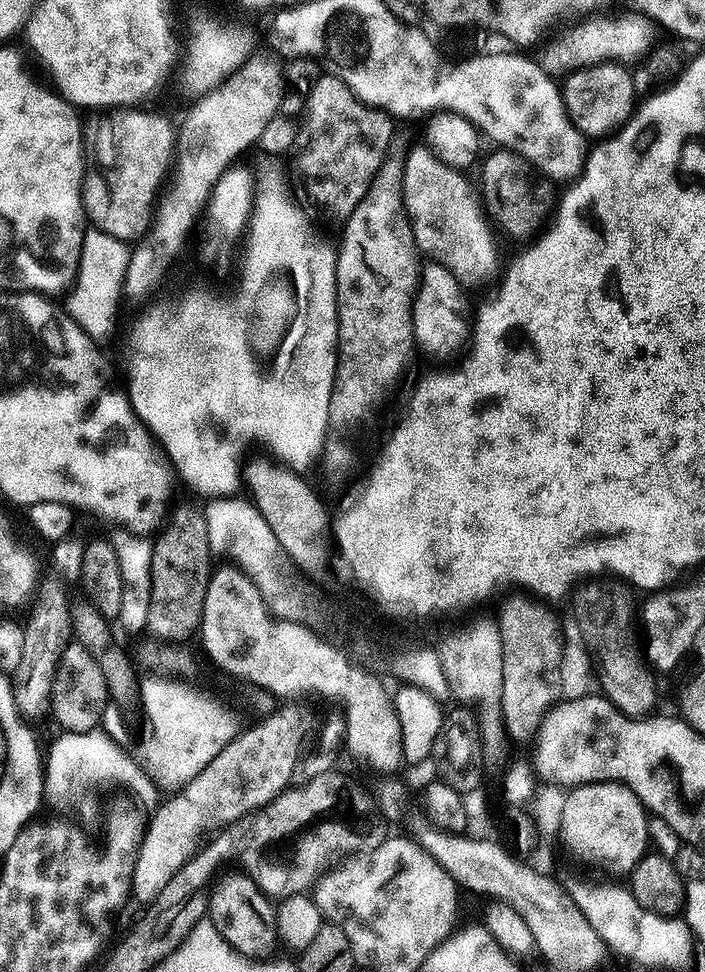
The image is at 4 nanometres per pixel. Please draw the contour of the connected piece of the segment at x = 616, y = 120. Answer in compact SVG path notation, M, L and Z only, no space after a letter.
M605 62L603 64L589 64L587 68L578 68L575 72L567 73L562 80L562 103L564 111L586 138L608 138L617 130L623 128L624 123L632 117L637 107L636 84L632 81L629 69L619 62Z

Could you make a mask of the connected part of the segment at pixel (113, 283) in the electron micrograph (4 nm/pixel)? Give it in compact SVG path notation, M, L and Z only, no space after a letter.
M98 226L89 227L85 231L75 283L67 293L68 312L66 308L67 319L71 323L73 320L83 335L101 338L111 330L110 318L115 316L116 307L122 301L129 253L129 245L114 238L111 232L103 232Z

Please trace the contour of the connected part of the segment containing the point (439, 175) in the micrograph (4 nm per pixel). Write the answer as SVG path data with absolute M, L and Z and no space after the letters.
M412 146L405 160L404 208L419 251L428 255L431 263L450 270L460 285L471 289L495 281L502 264L479 201L464 176L463 171L439 160L427 146Z

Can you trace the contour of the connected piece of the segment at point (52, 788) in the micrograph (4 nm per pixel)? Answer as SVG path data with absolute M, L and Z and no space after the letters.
M100 728L91 732L64 732L46 748L44 764L44 790L47 799L62 800L64 804L72 803L74 792L84 784L101 781L126 781L139 792L142 806L147 812L158 809L162 803L157 786L153 780L126 754L126 749L109 737Z

